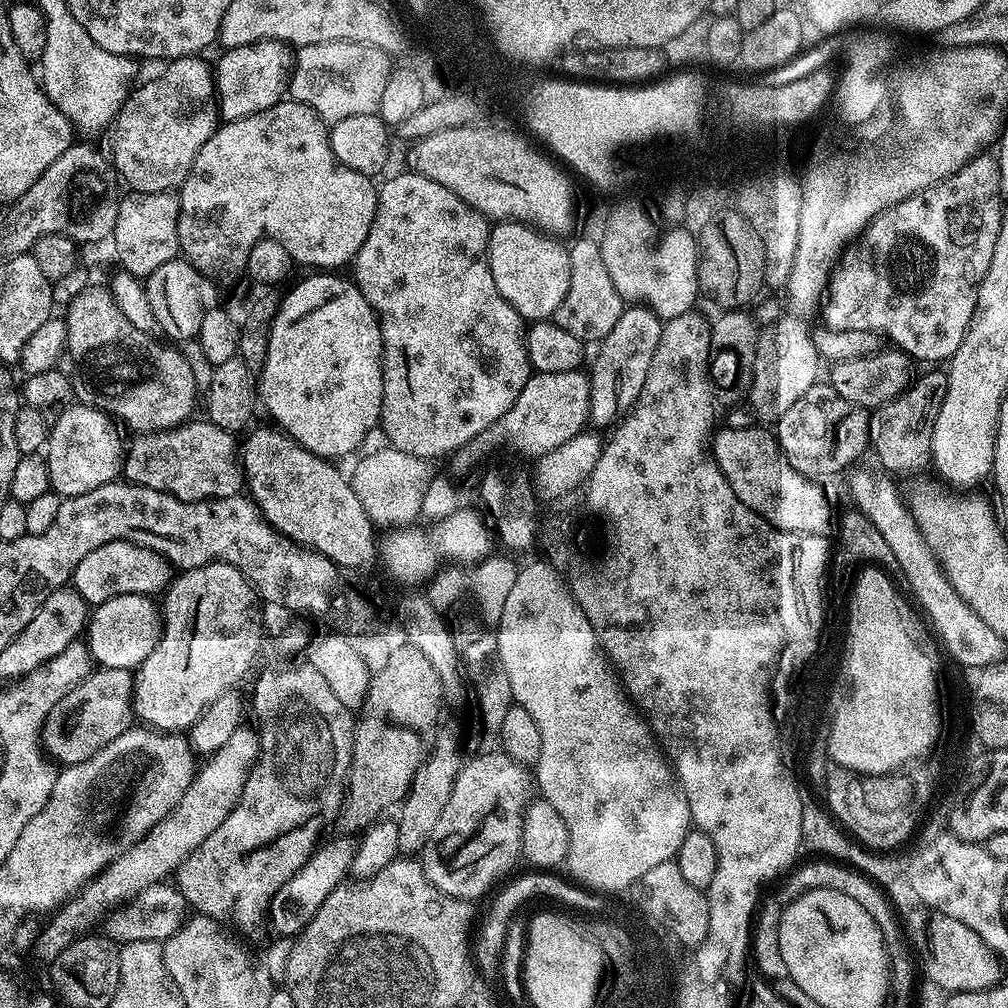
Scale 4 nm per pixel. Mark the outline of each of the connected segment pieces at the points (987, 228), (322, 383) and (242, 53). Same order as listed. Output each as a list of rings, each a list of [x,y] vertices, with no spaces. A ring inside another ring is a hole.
[[[981,154],[954,175],[880,212],[858,239],[841,251],[831,269],[822,300],[823,323],[834,330],[876,332],[916,362],[951,360],[968,332],[980,283],[986,278],[986,270],[990,270],[990,258],[994,258],[1002,215],[1000,199],[996,157]]]
[[[308,274],[305,280],[300,280],[287,293],[283,293],[276,316],[268,330],[268,349],[264,369],[258,373],[258,396],[265,408],[273,416],[275,423],[284,432],[297,441],[306,450],[318,456],[336,458],[334,456],[348,456],[380,423],[382,398],[384,397],[384,343],[380,333],[380,322],[376,318],[376,311],[366,302],[360,292],[360,287],[351,279],[343,280],[340,274]]]
[[[259,40],[246,46],[229,48],[219,53],[220,61],[214,64],[216,107],[221,121],[246,118],[262,110],[270,110],[285,99],[290,88],[294,52],[280,40]]]

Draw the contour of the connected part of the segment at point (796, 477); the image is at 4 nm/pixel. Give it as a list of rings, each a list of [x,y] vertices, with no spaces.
[[[753,426],[748,429],[721,427],[710,440],[712,459],[722,470],[730,490],[750,510],[770,522],[775,528],[787,532],[801,532],[811,536],[825,535],[833,527],[834,512],[828,505],[828,496],[815,480],[808,480],[788,462],[780,452],[780,443],[775,435],[764,426]]]

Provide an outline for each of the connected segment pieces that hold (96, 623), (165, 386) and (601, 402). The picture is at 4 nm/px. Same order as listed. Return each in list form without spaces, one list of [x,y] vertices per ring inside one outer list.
[[[118,594],[91,609],[86,625],[86,643],[99,667],[135,670],[150,658],[154,646],[158,646],[161,631],[162,612],[153,597]]]
[[[90,286],[72,304],[67,305],[66,312],[68,312],[66,351],[74,354],[76,374],[72,377],[72,386],[75,399],[79,403],[97,408],[99,412],[108,413],[125,429],[133,428],[133,433],[136,434],[165,432],[171,428],[179,428],[195,413],[192,411],[198,408],[198,387],[194,372],[190,370],[190,363],[181,349],[150,334],[142,334],[142,330],[130,326],[130,318],[126,318],[122,310],[118,310],[118,302],[114,302],[107,287]]]
[[[632,304],[625,307],[617,325],[606,338],[599,341],[596,358],[590,367],[591,410],[589,419],[595,424],[606,426],[619,419],[619,412],[629,411],[640,397],[642,386],[646,382],[650,363],[658,348],[663,321],[655,311],[643,304]]]

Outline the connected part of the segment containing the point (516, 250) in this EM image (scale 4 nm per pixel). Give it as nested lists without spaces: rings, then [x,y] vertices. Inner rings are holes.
[[[505,220],[491,225],[488,234],[488,261],[494,274],[494,286],[514,306],[514,310],[525,321],[535,322],[555,317],[562,298],[566,298],[566,290],[570,286],[570,258],[568,248],[560,245],[555,235],[545,234],[539,227],[528,222]]]

